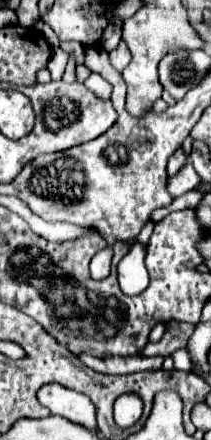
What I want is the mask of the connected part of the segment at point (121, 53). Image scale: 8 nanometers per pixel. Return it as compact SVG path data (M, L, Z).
M120 41L120 45L114 51L110 51L110 61L112 61L116 71L122 71L130 63L130 51L128 51L128 47L122 41Z

